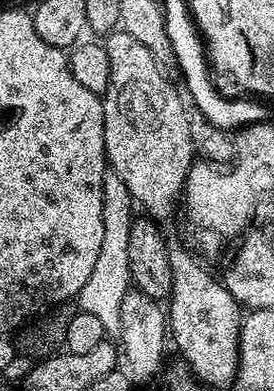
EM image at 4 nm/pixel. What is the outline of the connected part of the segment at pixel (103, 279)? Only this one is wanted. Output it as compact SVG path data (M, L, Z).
M107 167L104 172L104 237L100 244L99 258L96 259L95 267L92 268L91 275L88 276L87 283L81 288L81 292L76 299L77 307L83 314L95 316L104 325L107 335L114 336L119 333L120 326L120 306L123 298L130 289L130 269L128 268L128 237L131 232L131 224L134 219L134 201L131 193L120 176L114 169Z

